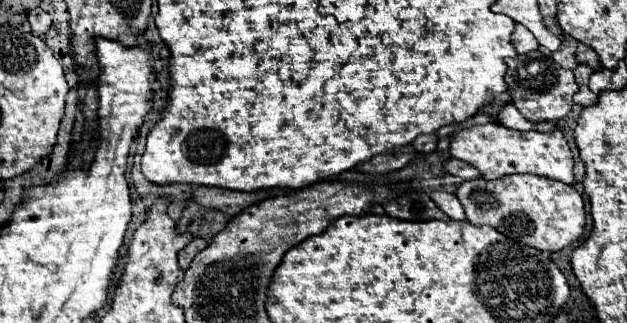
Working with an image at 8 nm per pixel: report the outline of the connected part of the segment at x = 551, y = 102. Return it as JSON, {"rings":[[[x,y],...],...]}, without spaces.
{"rings":[[[541,51],[517,55],[513,59],[513,65],[509,67],[509,71],[505,75],[505,81],[509,85],[511,103],[531,123],[563,119],[571,111],[571,107],[573,107],[571,99],[573,99],[573,95],[579,89],[577,83],[575,83],[573,71],[563,69],[551,57],[545,57]]]}

